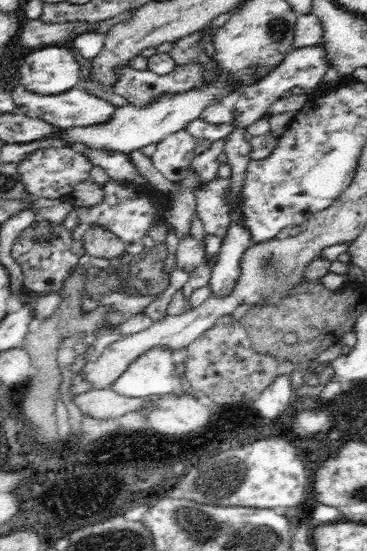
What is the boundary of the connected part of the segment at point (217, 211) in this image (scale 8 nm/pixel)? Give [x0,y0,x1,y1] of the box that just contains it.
[196,179,230,237]

